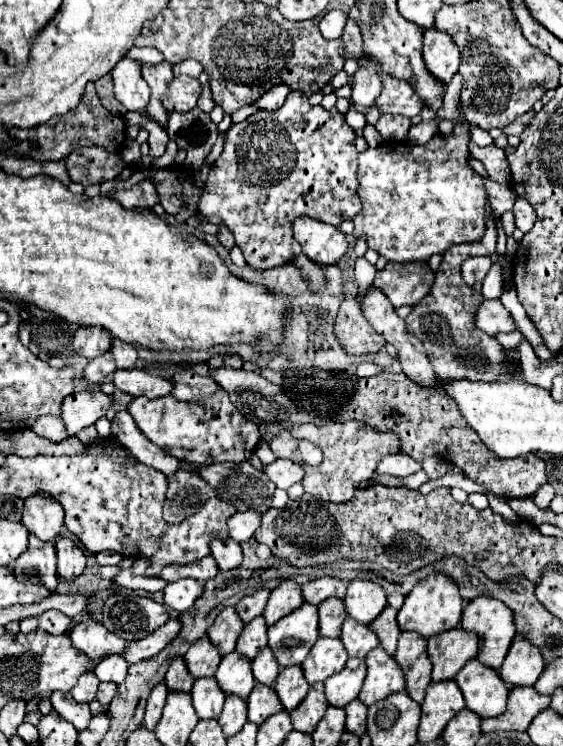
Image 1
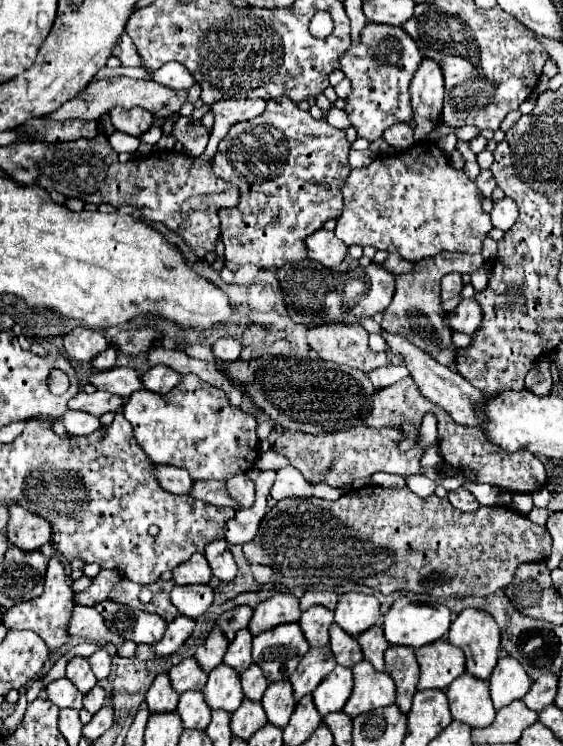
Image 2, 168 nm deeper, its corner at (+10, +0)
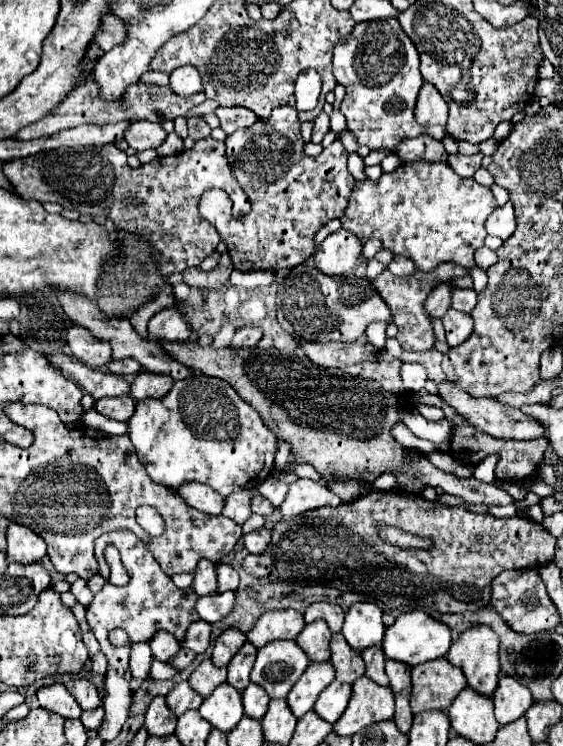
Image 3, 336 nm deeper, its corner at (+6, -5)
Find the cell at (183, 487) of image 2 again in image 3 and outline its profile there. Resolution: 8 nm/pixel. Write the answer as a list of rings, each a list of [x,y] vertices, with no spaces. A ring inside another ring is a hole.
[[[188,483],[178,489],[178,493],[184,497],[184,501],[192,507],[196,507],[202,513],[210,515],[220,515],[224,509],[224,497],[220,493],[214,493],[208,485],[198,485],[198,483]]]

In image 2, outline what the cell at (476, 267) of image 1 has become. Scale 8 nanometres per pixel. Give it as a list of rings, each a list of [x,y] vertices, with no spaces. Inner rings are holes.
[[[458,272],[446,274],[446,276],[442,278],[442,300],[450,300],[452,296],[460,294],[462,288],[464,288],[462,274],[458,274]]]

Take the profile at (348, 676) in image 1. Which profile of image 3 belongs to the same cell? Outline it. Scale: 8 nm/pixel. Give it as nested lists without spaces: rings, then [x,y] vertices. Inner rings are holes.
[[[332,681],[332,685],[320,693],[320,697],[314,705],[316,715],[328,723],[336,723],[340,719],[340,715],[346,711],[350,695],[352,695],[352,685],[348,685],[348,683],[342,685],[340,681]]]

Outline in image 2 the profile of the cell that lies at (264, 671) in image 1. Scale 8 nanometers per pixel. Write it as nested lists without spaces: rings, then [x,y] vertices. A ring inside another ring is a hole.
[[[250,664],[250,668],[246,668],[246,672],[240,674],[240,678],[242,678],[244,696],[250,700],[260,700],[268,686],[266,676],[262,676],[262,668],[258,668],[256,664]]]

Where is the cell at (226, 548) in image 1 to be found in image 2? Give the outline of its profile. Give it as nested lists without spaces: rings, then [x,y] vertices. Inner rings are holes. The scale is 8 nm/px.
[[[216,540],[214,544],[206,546],[204,552],[214,578],[222,580],[222,582],[230,582],[236,578],[236,562],[232,558],[232,552],[226,544],[226,540]]]

